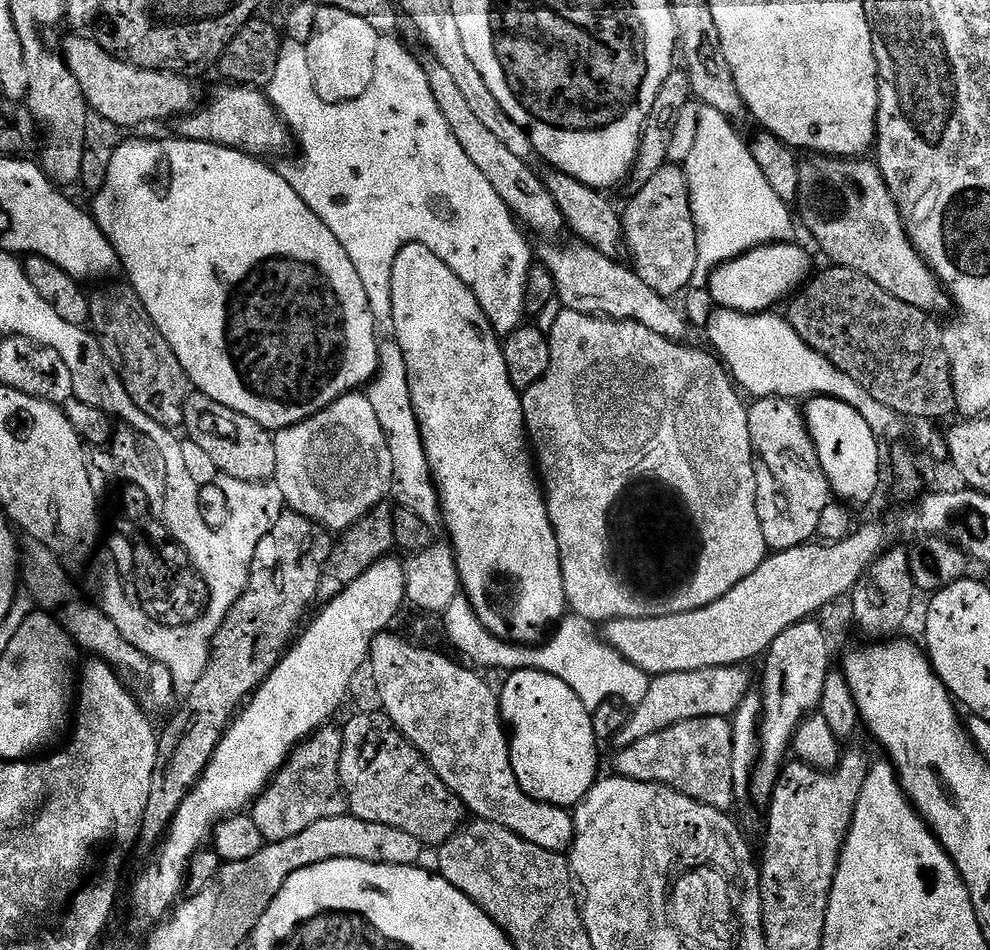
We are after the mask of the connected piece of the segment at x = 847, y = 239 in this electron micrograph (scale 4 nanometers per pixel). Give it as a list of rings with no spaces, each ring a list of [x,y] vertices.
[[[808,154],[799,161],[798,174],[798,209],[810,235],[816,244],[829,256],[831,263],[838,268],[858,270],[858,274],[866,274],[870,282],[878,282],[886,294],[894,294],[894,298],[902,298],[910,306],[918,306],[918,310],[941,314],[950,308],[950,297],[940,280],[936,277],[927,260],[920,257],[920,252],[912,245],[908,231],[904,229],[904,219],[900,217],[900,207],[890,194],[886,182],[880,173],[880,167],[868,158],[849,158],[847,156],[826,156]]]

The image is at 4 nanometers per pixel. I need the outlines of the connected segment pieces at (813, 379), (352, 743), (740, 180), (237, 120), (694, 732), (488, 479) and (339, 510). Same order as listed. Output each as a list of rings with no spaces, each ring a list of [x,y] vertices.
[[[720,308],[708,320],[708,340],[713,344],[711,347],[715,355],[728,369],[733,381],[749,397],[829,396],[846,402],[846,406],[854,406],[854,410],[858,410],[858,414],[866,418],[866,426],[874,430],[877,440],[896,440],[903,434],[905,421],[897,412],[891,412],[889,408],[882,406],[882,402],[878,402],[878,398],[866,394],[866,390],[862,390],[862,386],[858,386],[858,382],[854,382],[850,374],[842,374],[842,370],[834,366],[834,362],[802,342],[802,338],[798,338],[793,330],[792,323],[783,315],[775,316],[776,314],[772,310],[753,314]]]
[[[375,711],[360,712],[342,724],[344,741],[340,759],[340,789],[348,802],[348,812],[366,822],[378,822],[382,826],[406,830],[406,834],[414,834],[414,838],[418,838],[425,846],[444,844],[465,823],[464,804],[444,785],[442,778],[434,774],[423,754],[393,726],[392,719],[384,715],[383,711]]]
[[[701,107],[698,135],[690,158],[686,158],[682,165],[688,175],[692,217],[698,238],[698,266],[682,303],[683,311],[689,317],[706,315],[708,304],[713,303],[712,295],[705,287],[713,270],[752,248],[793,239],[789,205],[774,194],[770,182],[766,182],[766,174],[762,174],[758,162],[754,162],[751,147],[736,131],[737,125],[718,110]]]
[[[225,83],[224,88],[216,88],[212,92],[212,97],[208,100],[208,108],[197,107],[195,110],[179,117],[175,121],[175,135],[182,140],[197,140],[198,142],[210,142],[211,144],[221,144],[227,148],[239,148],[242,152],[247,152],[250,156],[257,158],[272,158],[279,152],[284,152],[288,148],[288,143],[293,143],[294,137],[287,124],[284,123],[283,116],[276,111],[267,95],[259,88],[245,86],[242,84]]]
[[[723,716],[694,718],[678,722],[634,746],[626,746],[615,753],[615,775],[625,776],[638,782],[667,784],[668,787],[702,802],[714,806],[719,812],[728,812],[732,800],[737,799],[734,774],[730,770],[732,757],[732,725]]]
[[[408,244],[398,254],[392,271],[392,314],[390,323],[396,333],[394,339],[401,347],[408,371],[409,392],[413,402],[414,414],[420,424],[421,440],[424,443],[428,465],[432,471],[432,480],[436,483],[436,493],[440,495],[440,512],[444,516],[443,531],[448,532],[447,543],[451,545],[457,560],[457,570],[460,575],[460,586],[463,595],[468,597],[470,606],[474,606],[474,614],[498,638],[508,644],[537,645],[549,635],[550,629],[564,619],[569,611],[566,590],[562,582],[562,562],[558,550],[558,538],[554,534],[554,526],[548,517],[548,502],[537,469],[534,467],[534,452],[530,447],[528,430],[524,426],[524,402],[521,393],[510,382],[507,374],[506,360],[503,358],[503,343],[497,335],[491,322],[486,318],[478,298],[450,270],[434,250],[421,244]]]
[[[363,391],[347,392],[326,410],[275,433],[274,455],[278,458],[274,483],[285,505],[300,516],[310,518],[332,534],[343,534],[389,499],[394,478],[390,442],[378,422],[378,414]]]

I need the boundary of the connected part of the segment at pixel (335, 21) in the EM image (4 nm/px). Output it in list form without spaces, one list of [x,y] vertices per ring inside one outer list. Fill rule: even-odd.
[[[319,7],[307,43],[310,72],[318,94],[326,102],[336,104],[362,98],[362,94],[370,90],[370,82],[374,82],[374,58],[381,39],[381,33],[376,32],[366,18],[358,18],[358,14],[346,10]]]

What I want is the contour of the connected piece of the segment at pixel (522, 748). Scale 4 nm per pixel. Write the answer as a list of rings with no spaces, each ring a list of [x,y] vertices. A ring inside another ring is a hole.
[[[521,668],[511,675],[504,689],[499,689],[498,703],[510,729],[514,778],[531,800],[575,809],[601,775],[591,711],[582,706],[582,698],[562,678],[554,678],[551,670]]]

